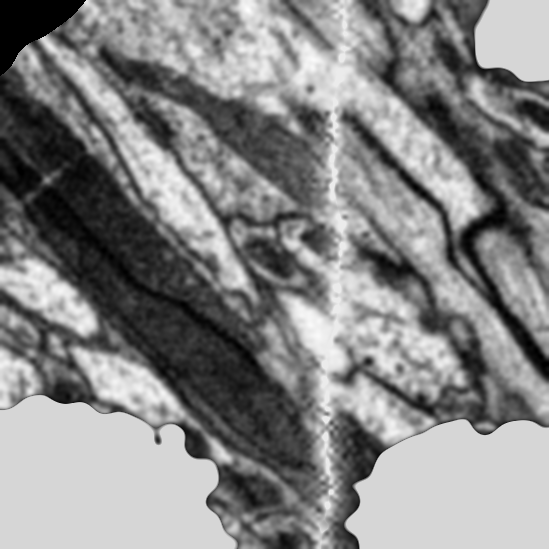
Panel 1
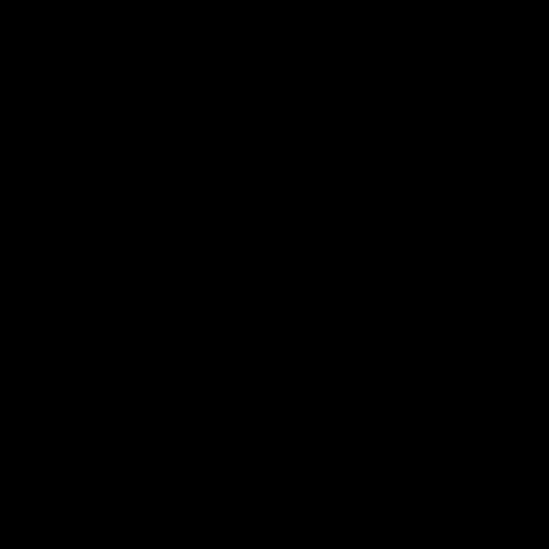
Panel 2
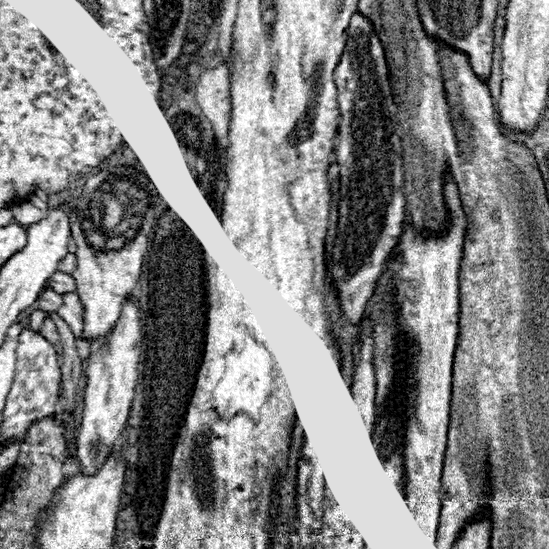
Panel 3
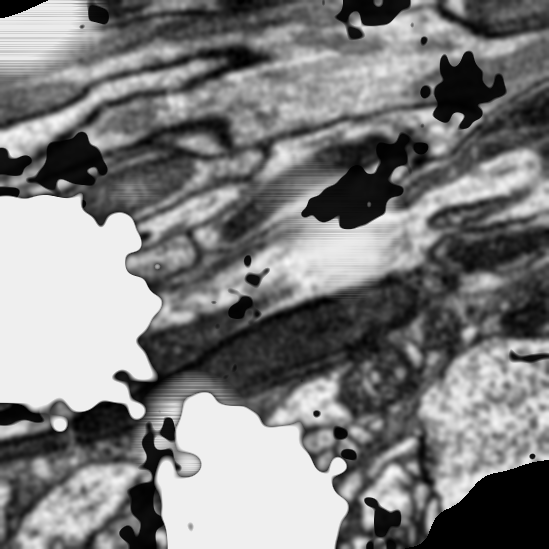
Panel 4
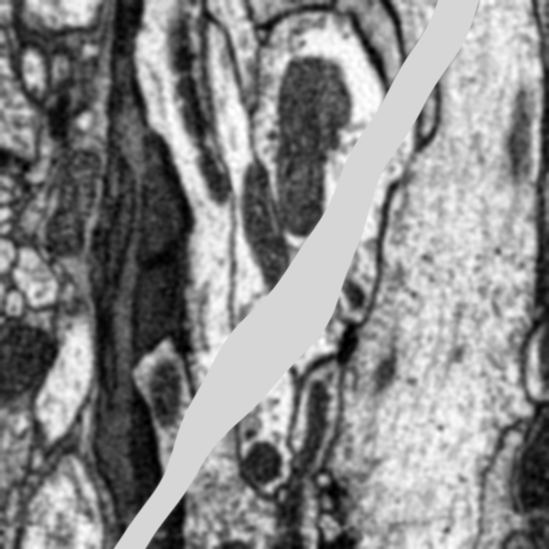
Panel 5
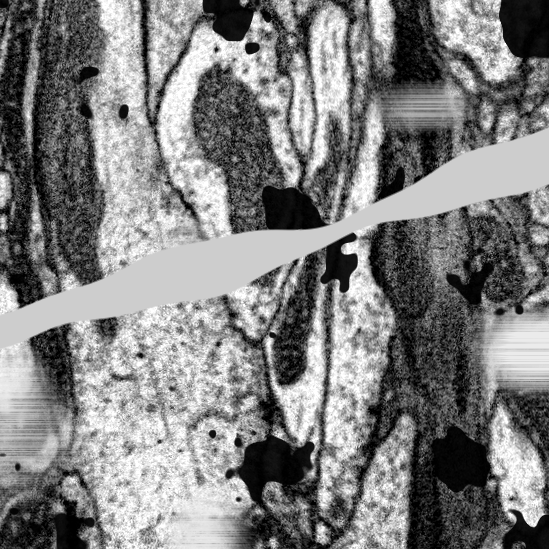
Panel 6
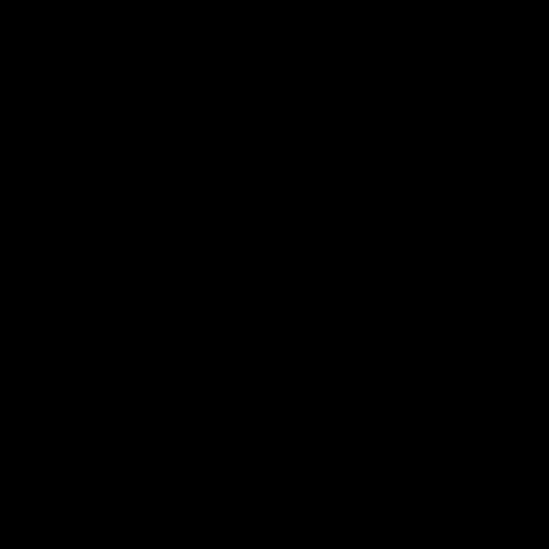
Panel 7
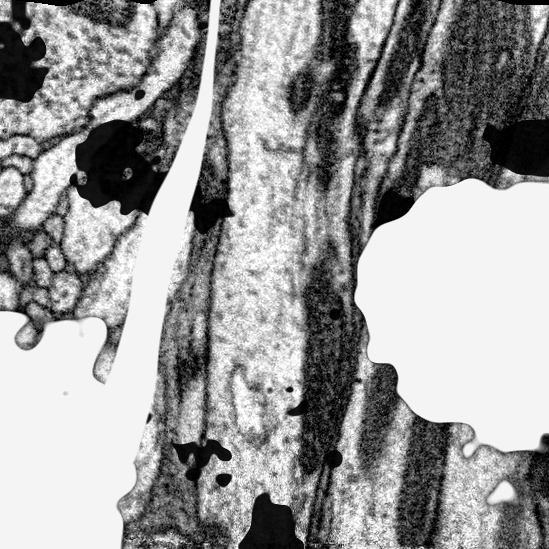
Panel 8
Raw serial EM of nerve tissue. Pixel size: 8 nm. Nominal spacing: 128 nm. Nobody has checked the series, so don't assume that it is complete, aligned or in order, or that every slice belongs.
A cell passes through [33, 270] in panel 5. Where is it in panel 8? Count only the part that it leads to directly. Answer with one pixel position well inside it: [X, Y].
[65, 288]

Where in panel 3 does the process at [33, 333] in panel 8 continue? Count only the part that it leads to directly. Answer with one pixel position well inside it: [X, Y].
[34, 392]

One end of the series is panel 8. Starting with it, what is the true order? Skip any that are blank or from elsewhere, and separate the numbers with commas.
8, 3, 4, 1, 5, 6

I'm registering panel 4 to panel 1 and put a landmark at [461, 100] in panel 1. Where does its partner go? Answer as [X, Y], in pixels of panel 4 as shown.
[173, 8]

